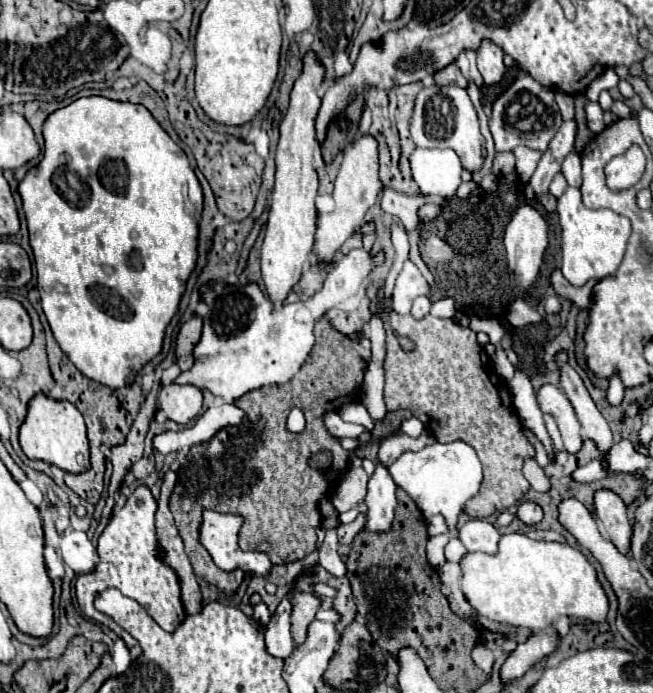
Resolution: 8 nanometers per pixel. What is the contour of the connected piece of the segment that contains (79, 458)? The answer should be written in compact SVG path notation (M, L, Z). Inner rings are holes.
M35 394L27 404L27 416L19 426L19 444L29 458L49 462L67 472L79 474L89 468L89 442L81 412L67 400L53 400L47 394Z

